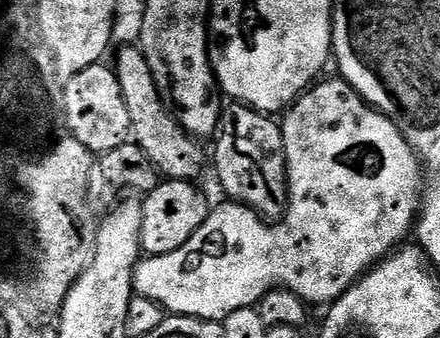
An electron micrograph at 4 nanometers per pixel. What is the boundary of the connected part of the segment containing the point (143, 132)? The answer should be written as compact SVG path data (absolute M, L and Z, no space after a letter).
M138 45L121 47L119 55L116 56L115 62L113 61L113 69L125 102L125 112L129 114L130 137L150 162L151 169L156 175L173 182L195 180L203 166L203 154L199 151L200 143L176 122L175 115L163 105L151 69L147 62L143 61L143 52Z

